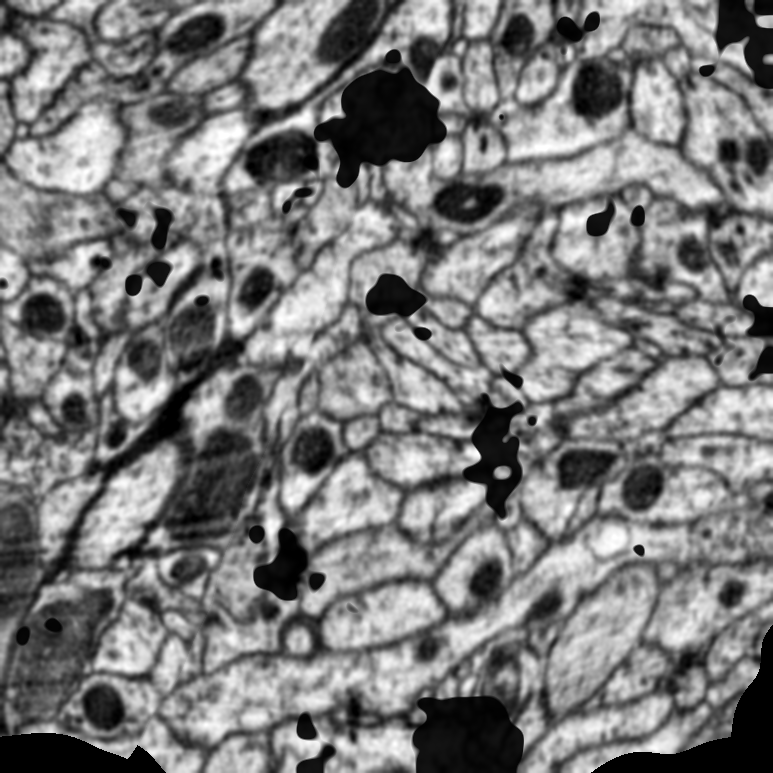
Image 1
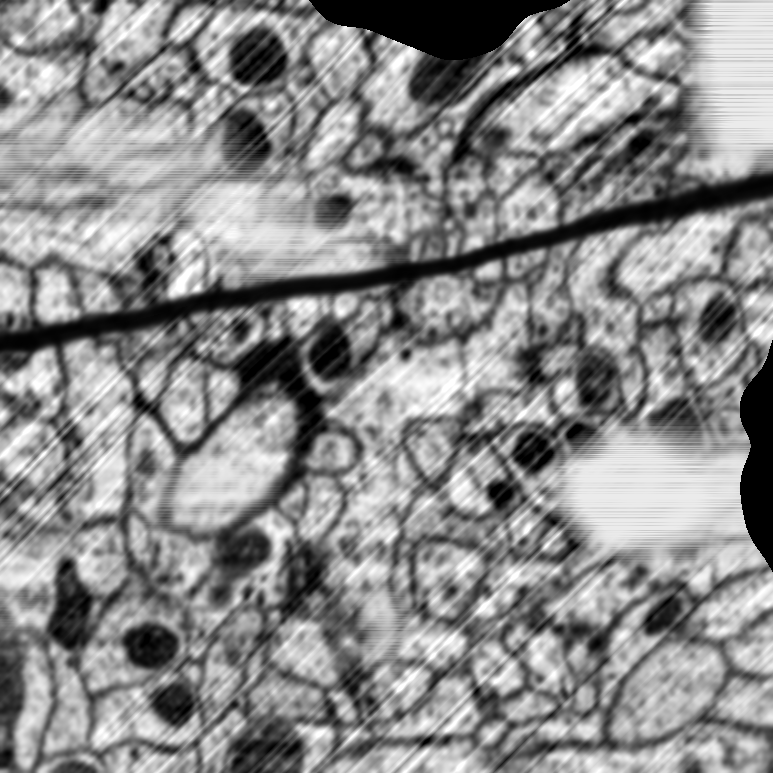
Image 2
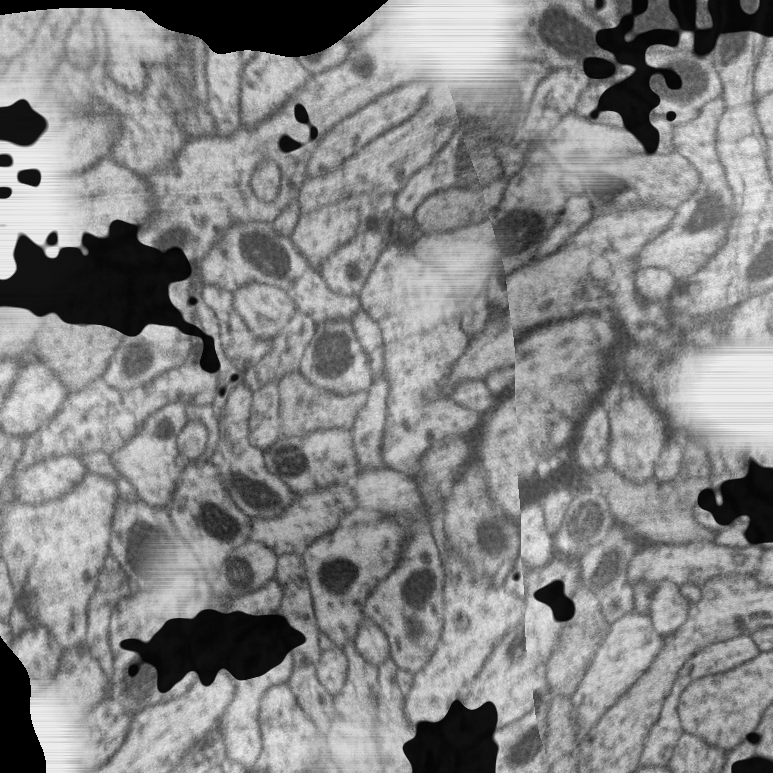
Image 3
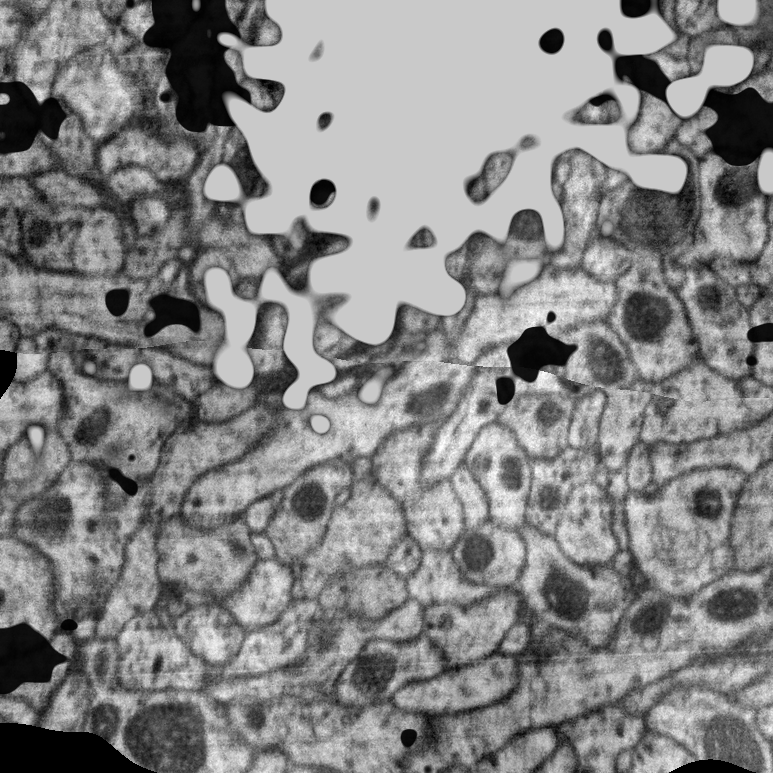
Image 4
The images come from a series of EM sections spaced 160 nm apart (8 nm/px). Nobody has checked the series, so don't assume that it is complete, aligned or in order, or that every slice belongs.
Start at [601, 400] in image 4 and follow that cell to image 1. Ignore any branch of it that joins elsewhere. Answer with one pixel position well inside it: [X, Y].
[507, 400]

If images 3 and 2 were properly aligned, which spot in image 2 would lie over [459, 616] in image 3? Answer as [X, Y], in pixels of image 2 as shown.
[378, 300]

